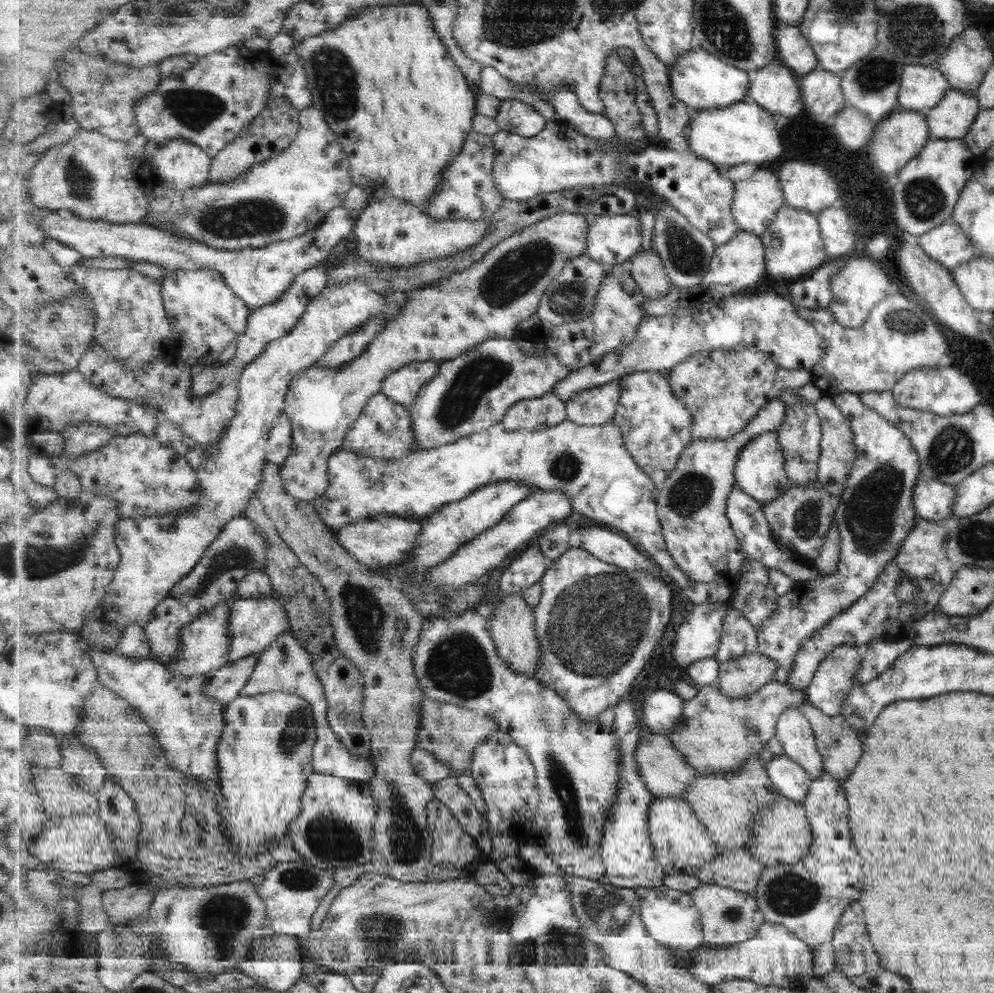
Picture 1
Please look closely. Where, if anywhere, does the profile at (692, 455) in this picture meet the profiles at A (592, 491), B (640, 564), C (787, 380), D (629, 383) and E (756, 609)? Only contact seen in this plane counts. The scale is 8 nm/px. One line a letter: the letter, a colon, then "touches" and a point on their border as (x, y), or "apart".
A: touches (675, 559)
B: apart
C: touches (742, 429)
D: touches (677, 462)
E: touches (738, 583)

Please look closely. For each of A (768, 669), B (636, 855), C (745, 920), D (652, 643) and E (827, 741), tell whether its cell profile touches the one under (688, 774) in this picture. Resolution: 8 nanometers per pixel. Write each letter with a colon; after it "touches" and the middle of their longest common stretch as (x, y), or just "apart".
A: apart
B: touches (640, 770)
C: apart
D: apart
E: apart

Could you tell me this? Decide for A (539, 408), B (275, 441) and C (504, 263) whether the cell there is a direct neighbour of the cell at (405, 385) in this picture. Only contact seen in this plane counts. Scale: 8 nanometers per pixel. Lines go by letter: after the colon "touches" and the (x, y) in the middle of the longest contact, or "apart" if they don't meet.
A: apart
B: apart
C: touches (407, 364)

